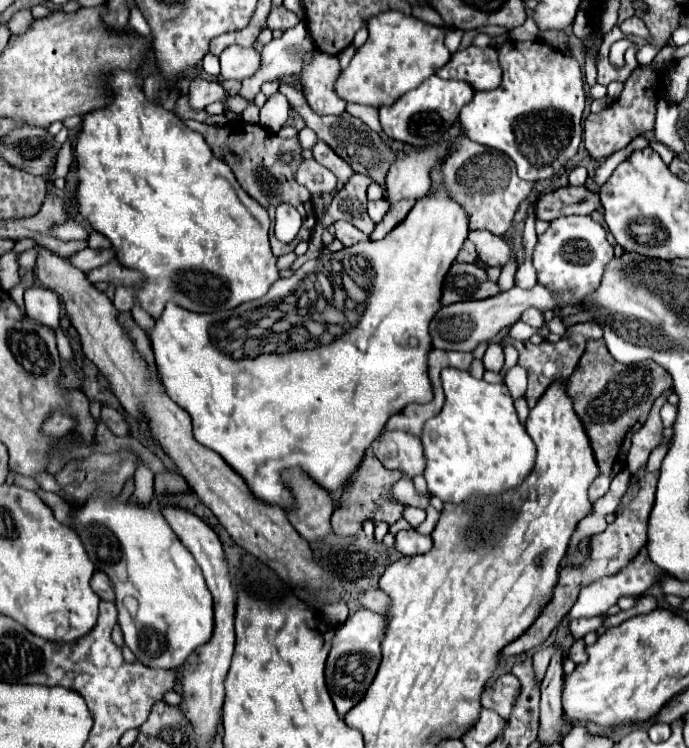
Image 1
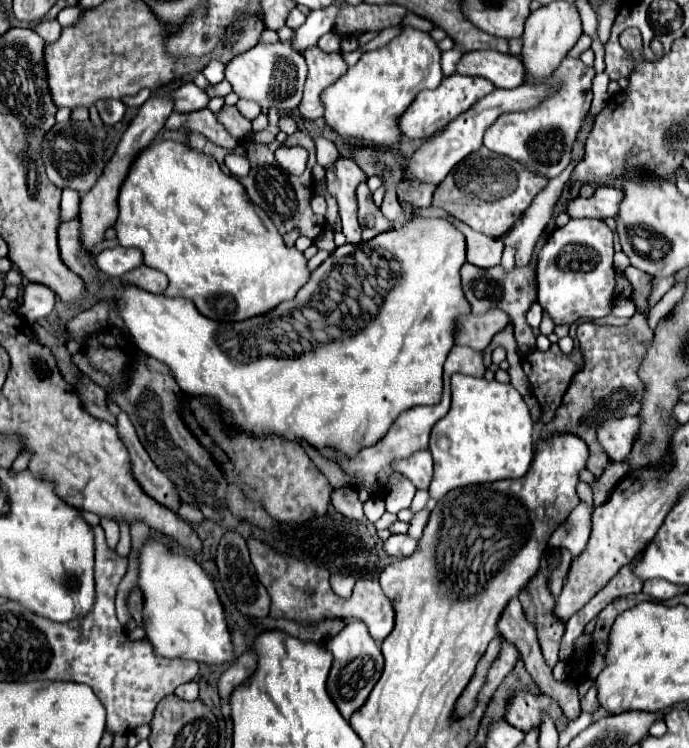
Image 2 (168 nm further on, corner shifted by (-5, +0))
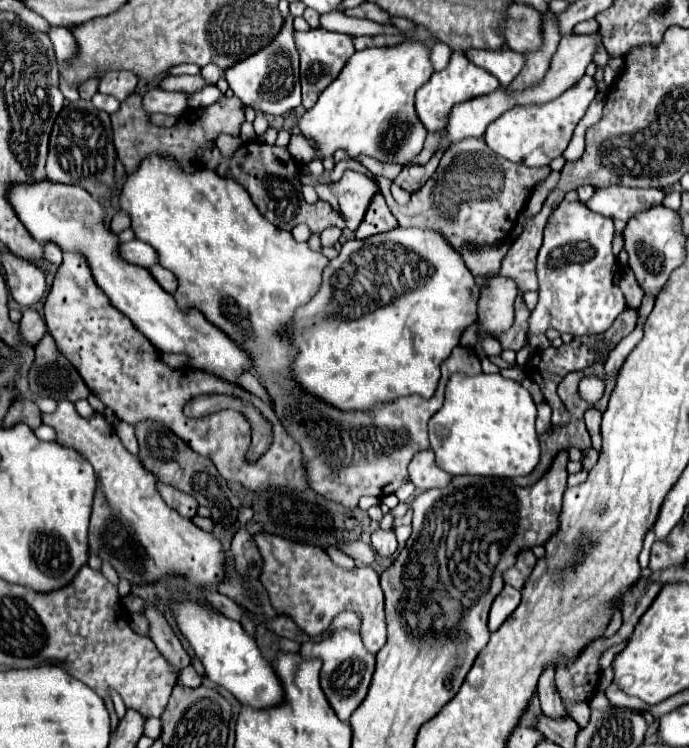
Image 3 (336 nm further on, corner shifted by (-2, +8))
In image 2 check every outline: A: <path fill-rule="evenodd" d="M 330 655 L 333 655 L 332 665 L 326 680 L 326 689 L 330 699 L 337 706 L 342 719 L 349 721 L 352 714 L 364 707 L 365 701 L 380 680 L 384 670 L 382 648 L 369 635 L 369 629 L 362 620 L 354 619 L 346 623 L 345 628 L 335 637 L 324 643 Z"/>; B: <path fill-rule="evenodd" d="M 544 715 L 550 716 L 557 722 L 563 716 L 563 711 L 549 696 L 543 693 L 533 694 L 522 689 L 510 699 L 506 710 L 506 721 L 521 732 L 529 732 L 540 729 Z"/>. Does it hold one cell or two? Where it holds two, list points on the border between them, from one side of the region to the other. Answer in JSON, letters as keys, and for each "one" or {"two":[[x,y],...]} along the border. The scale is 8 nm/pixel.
{"A":"one","B":"one"}

